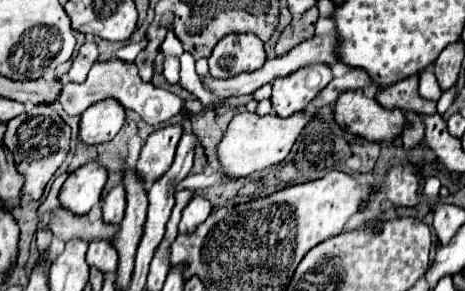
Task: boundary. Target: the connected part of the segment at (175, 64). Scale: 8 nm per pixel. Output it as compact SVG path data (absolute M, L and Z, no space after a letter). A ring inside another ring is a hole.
M175 56L165 58L165 70L163 70L163 76L165 76L165 80L167 80L169 86L173 86L173 84L179 82L179 58L175 58Z

